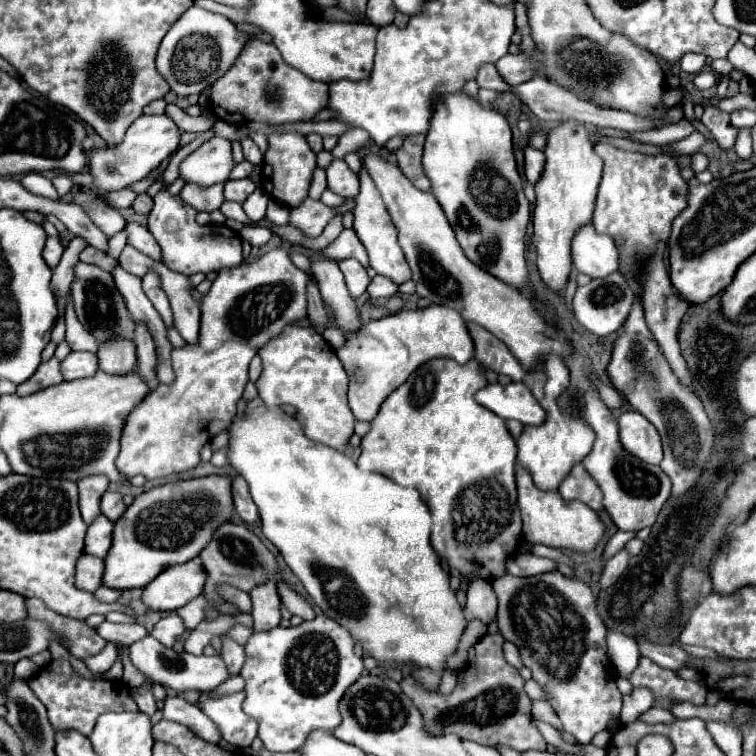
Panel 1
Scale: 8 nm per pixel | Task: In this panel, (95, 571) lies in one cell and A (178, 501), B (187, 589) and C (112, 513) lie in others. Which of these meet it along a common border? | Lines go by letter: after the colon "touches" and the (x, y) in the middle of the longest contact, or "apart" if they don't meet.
A: touches (103, 572)
B: apart
C: apart

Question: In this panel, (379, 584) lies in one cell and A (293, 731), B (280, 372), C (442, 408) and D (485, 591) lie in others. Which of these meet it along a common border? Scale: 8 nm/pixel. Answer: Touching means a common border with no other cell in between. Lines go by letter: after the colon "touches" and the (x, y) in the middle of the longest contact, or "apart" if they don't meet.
A: touches (338, 624)
B: touches (317, 440)
C: touches (412, 488)
D: touches (465, 613)

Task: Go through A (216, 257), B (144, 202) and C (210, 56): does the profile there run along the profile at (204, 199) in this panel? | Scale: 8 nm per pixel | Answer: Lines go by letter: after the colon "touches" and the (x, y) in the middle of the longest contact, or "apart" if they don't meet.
A: touches (188, 204)
B: apart
C: apart

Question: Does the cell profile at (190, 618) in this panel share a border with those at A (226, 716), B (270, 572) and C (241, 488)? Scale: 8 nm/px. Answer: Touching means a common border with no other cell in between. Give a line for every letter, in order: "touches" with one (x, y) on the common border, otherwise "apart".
A: apart
B: touches (206, 600)
C: apart

